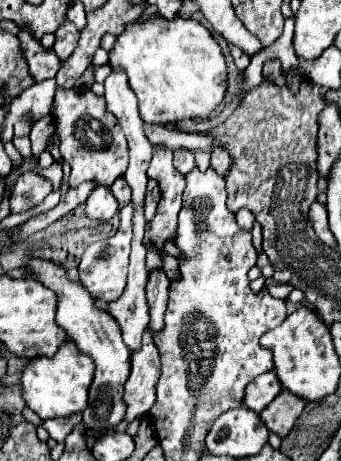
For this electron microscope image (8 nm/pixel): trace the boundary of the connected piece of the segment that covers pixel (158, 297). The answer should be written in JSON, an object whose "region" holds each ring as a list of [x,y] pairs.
{"region":[[[152,273],[148,277],[148,285],[146,285],[146,293],[148,293],[148,303],[150,303],[150,325],[148,329],[152,333],[162,331],[164,327],[164,311],[166,311],[166,301],[168,301],[168,287],[170,287],[170,279],[166,277],[166,273]]]}

